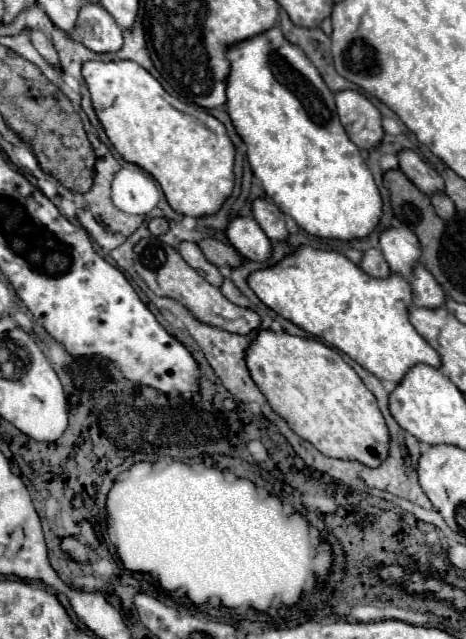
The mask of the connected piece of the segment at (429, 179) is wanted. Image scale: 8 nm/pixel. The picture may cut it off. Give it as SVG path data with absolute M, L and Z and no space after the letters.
M404 149L404 151L398 153L398 159L400 159L400 171L402 171L422 193L430 195L430 193L444 191L442 177L440 177L428 163L424 163L414 151Z

